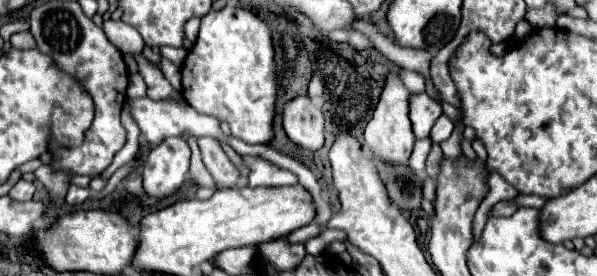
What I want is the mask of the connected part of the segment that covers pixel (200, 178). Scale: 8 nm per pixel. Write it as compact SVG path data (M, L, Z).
M191 136L189 140L187 140L189 148L191 149L191 160L190 160L190 174L194 178L194 180L201 187L208 187L216 190L215 182L211 176L211 174L206 169L203 164L201 151L199 149L199 144L197 144L197 138L195 136Z

